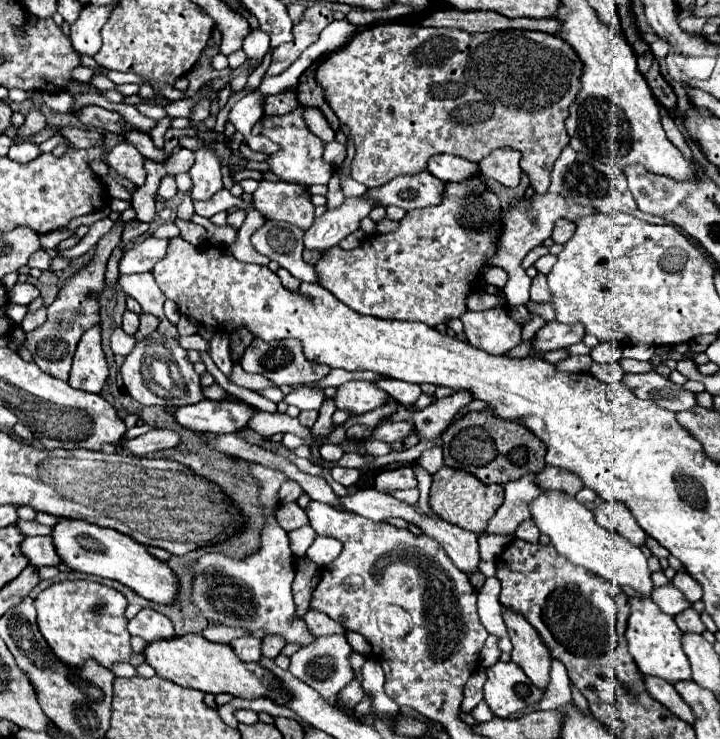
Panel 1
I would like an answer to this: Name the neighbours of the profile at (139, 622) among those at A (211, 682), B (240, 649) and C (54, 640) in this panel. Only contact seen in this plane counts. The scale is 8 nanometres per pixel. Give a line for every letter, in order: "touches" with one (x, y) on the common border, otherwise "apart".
A: touches (161, 640)
B: apart
C: touches (128, 630)

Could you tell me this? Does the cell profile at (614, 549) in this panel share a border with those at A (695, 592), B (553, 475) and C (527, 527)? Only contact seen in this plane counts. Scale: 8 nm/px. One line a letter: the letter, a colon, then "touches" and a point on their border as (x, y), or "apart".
A: apart
B: touches (559, 491)
C: touches (536, 524)

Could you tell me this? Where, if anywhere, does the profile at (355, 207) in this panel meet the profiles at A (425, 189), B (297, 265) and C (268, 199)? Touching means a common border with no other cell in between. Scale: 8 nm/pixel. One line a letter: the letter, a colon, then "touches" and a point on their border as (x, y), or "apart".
A: touches (372, 198)
B: touches (303, 239)
C: touches (311, 225)

